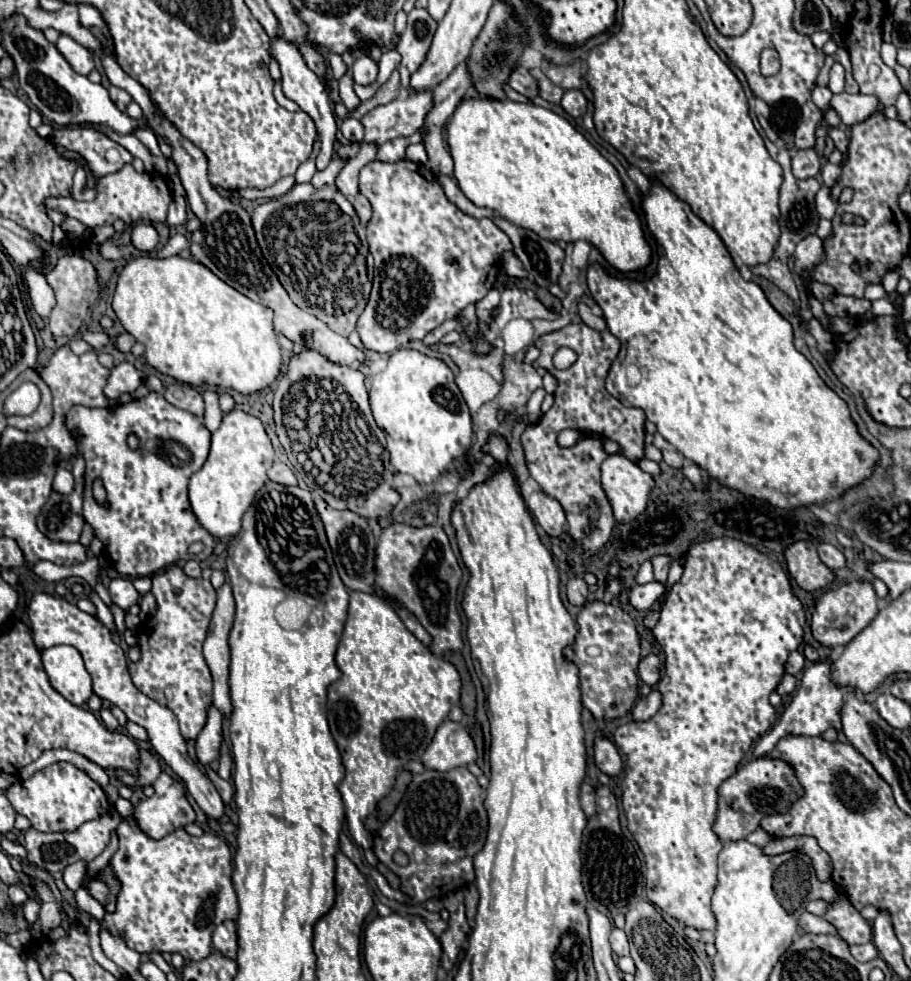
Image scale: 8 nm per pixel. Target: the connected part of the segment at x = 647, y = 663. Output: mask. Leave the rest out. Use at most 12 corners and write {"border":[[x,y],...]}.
{"border":[[647,655],[639,663],[643,683],[655,687],[659,681],[661,659]]}

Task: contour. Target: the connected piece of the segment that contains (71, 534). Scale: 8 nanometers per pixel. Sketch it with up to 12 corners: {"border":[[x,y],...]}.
{"border":[[73,459],[75,491],[51,493],[37,527],[55,543],[77,543],[85,461]]}

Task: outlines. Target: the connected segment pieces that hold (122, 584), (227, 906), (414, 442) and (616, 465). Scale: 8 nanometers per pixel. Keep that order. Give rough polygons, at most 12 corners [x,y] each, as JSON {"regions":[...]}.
{"regions":[[[127,577],[109,585],[113,603],[123,611],[135,605],[139,593]],[[117,827],[105,927],[139,953],[211,953],[237,919],[231,851]],[[397,349],[369,401],[391,465],[421,485],[473,437],[445,361]],[[623,455],[601,465],[615,519],[629,523],[649,503],[653,477]]]}

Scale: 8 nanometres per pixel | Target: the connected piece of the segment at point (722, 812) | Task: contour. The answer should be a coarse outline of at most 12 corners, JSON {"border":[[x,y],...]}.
{"border":[[757,757],[719,787],[713,829],[745,839],[803,795],[787,761]]}

